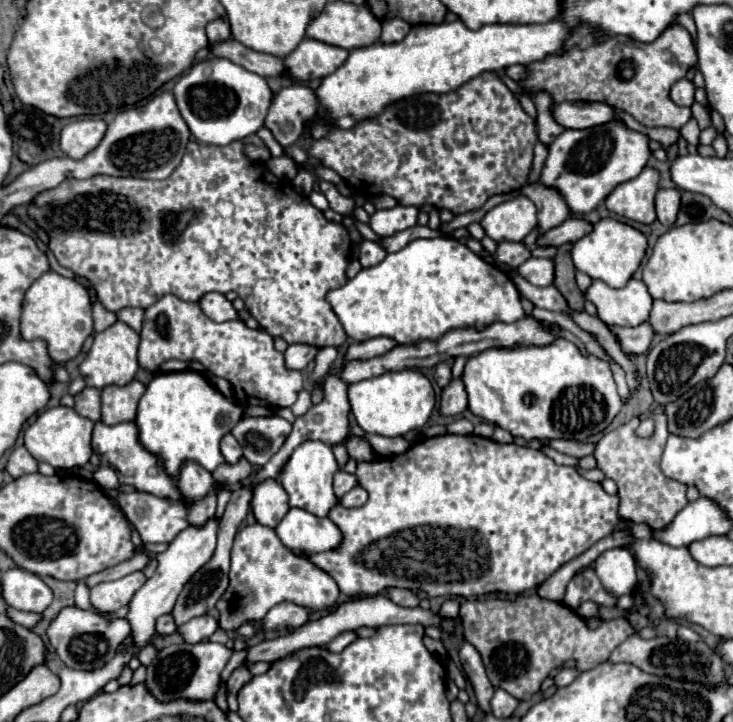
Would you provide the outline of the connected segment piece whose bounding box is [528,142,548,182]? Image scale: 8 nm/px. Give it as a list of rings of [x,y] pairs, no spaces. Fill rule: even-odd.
[[[538,142],[536,148],[534,148],[534,170],[532,170],[532,176],[528,178],[528,182],[536,182],[536,180],[538,180],[546,156],[548,156],[548,146],[542,144],[542,142]]]

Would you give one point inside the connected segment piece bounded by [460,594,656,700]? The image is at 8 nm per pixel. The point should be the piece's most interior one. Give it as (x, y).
(521, 642)

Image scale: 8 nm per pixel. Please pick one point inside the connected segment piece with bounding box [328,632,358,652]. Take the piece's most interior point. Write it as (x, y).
(340, 642)

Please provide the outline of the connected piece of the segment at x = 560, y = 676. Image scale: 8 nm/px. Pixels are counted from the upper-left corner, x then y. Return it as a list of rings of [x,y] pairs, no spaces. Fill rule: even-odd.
[[[568,666],[568,668],[562,668],[556,676],[554,676],[554,684],[558,686],[558,688],[562,688],[562,686],[568,686],[572,680],[576,680],[578,676],[580,676],[582,672],[576,668],[576,666]]]

